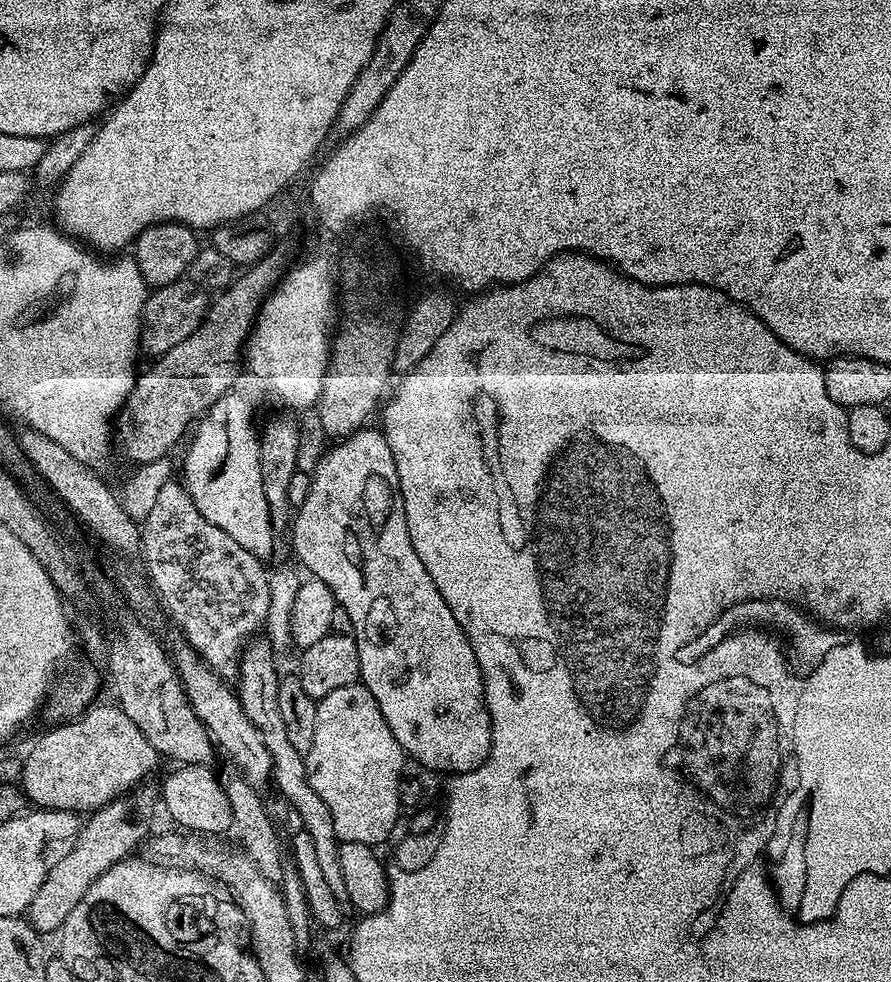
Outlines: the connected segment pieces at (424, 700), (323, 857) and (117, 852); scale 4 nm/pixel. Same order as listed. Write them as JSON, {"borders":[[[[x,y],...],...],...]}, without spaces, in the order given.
{"borders":[[[[372,426],[359,428],[354,434],[344,437],[343,440],[333,443],[333,448],[321,458],[316,464],[316,469],[311,469],[310,475],[310,490],[306,500],[295,509],[294,515],[290,523],[290,535],[292,534],[292,548],[296,551],[298,559],[304,563],[304,568],[309,577],[326,582],[326,586],[330,586],[330,590],[334,594],[337,605],[346,610],[346,614],[350,614],[350,622],[352,623],[352,635],[356,637],[356,645],[358,646],[358,658],[360,659],[360,679],[359,683],[364,685],[366,690],[370,690],[370,694],[374,694],[374,702],[378,702],[378,710],[382,710],[382,718],[386,718],[386,726],[390,726],[390,734],[394,734],[394,738],[398,738],[398,746],[402,746],[402,750],[412,759],[417,760],[424,768],[429,768],[432,772],[448,772],[447,774],[459,774],[461,772],[469,772],[477,768],[488,756],[488,751],[492,745],[492,723],[490,722],[490,714],[488,707],[484,701],[484,679],[480,673],[478,666],[478,658],[474,654],[474,650],[470,646],[470,642],[466,638],[466,634],[462,630],[462,626],[458,622],[458,618],[454,614],[450,614],[450,606],[446,606],[446,598],[442,598],[442,594],[438,594],[438,586],[434,586],[434,578],[430,578],[430,574],[426,574],[426,566],[422,566],[422,558],[418,558],[414,546],[410,542],[410,530],[406,522],[406,514],[403,507],[398,503],[400,499],[400,483],[398,482],[398,470],[394,466],[394,454],[390,454],[390,446],[386,442],[383,431],[372,429]]],[[[267,642],[255,644],[249,643],[245,647],[238,661],[238,695],[240,705],[254,722],[258,734],[262,734],[262,742],[266,742],[266,750],[270,750],[272,759],[272,778],[271,783],[276,784],[275,790],[288,803],[289,809],[301,820],[303,831],[310,834],[314,842],[314,850],[318,857],[318,863],[322,870],[322,878],[326,878],[326,886],[330,886],[330,891],[334,893],[334,898],[344,906],[349,903],[342,878],[341,863],[339,862],[339,848],[341,841],[336,839],[334,822],[326,802],[314,794],[314,786],[310,786],[308,781],[308,771],[304,765],[305,753],[294,750],[294,746],[286,738],[286,725],[282,722],[282,714],[278,714],[278,686],[280,685],[281,673],[276,673],[277,657],[274,655],[272,647]]],[[[136,795],[120,796],[114,802],[95,809],[83,821],[75,840],[71,841],[69,848],[72,849],[56,865],[53,863],[49,867],[48,876],[38,888],[38,894],[34,894],[34,902],[30,902],[26,913],[28,923],[37,932],[47,934],[58,931],[60,927],[63,929],[68,924],[70,910],[82,902],[82,894],[90,890],[93,882],[119,860],[129,859],[132,851],[143,842],[148,832],[148,804]]]]}

